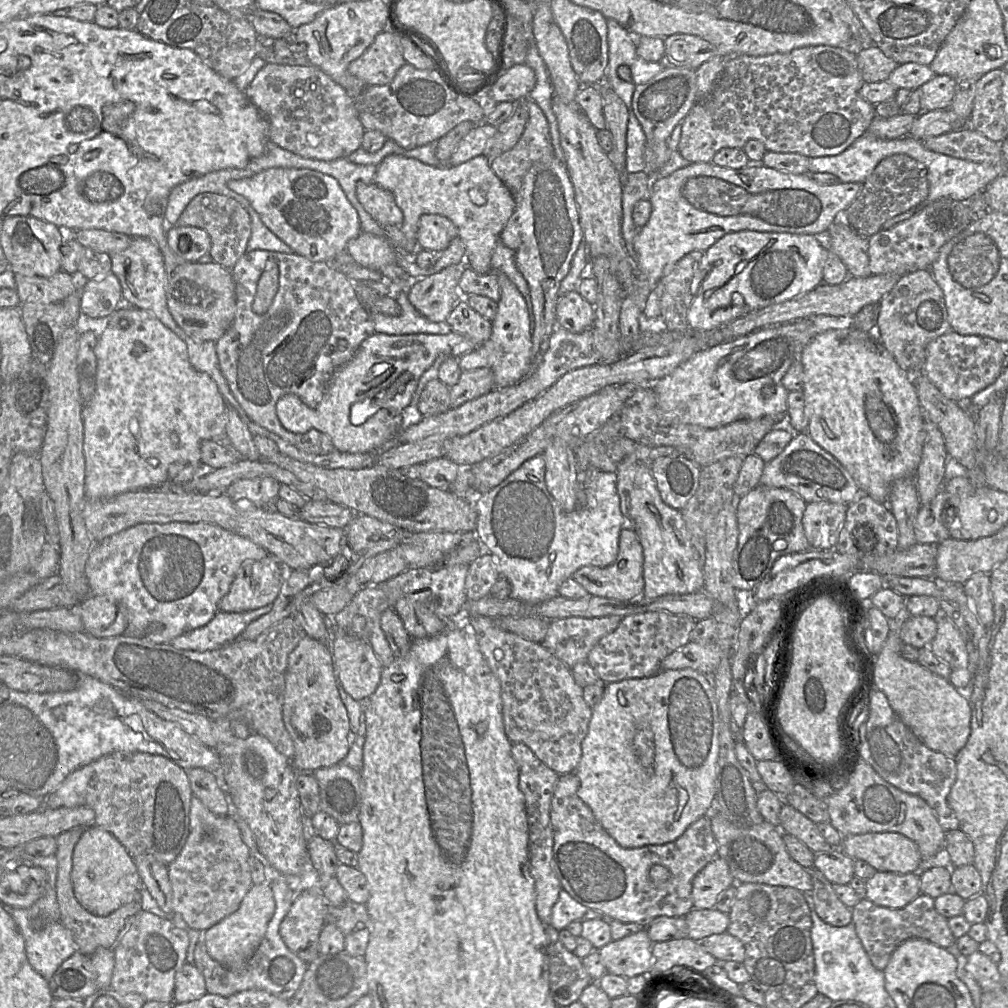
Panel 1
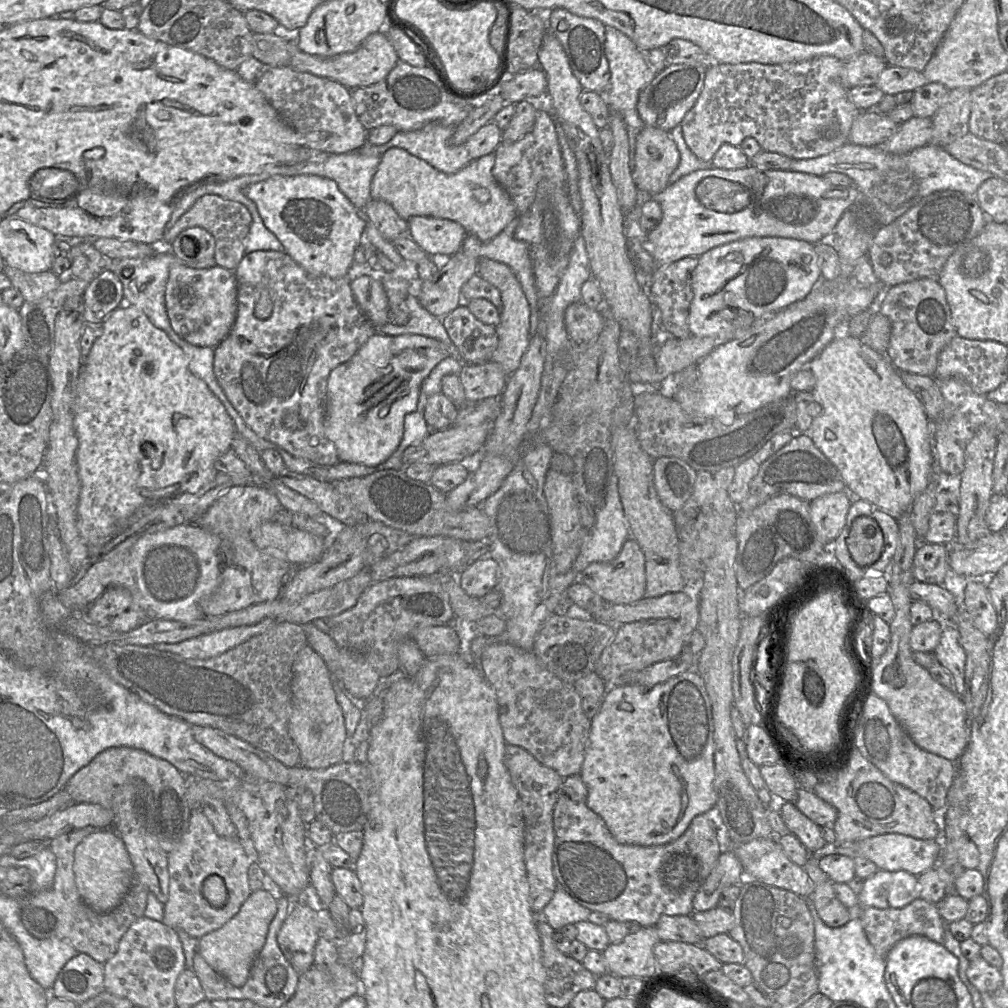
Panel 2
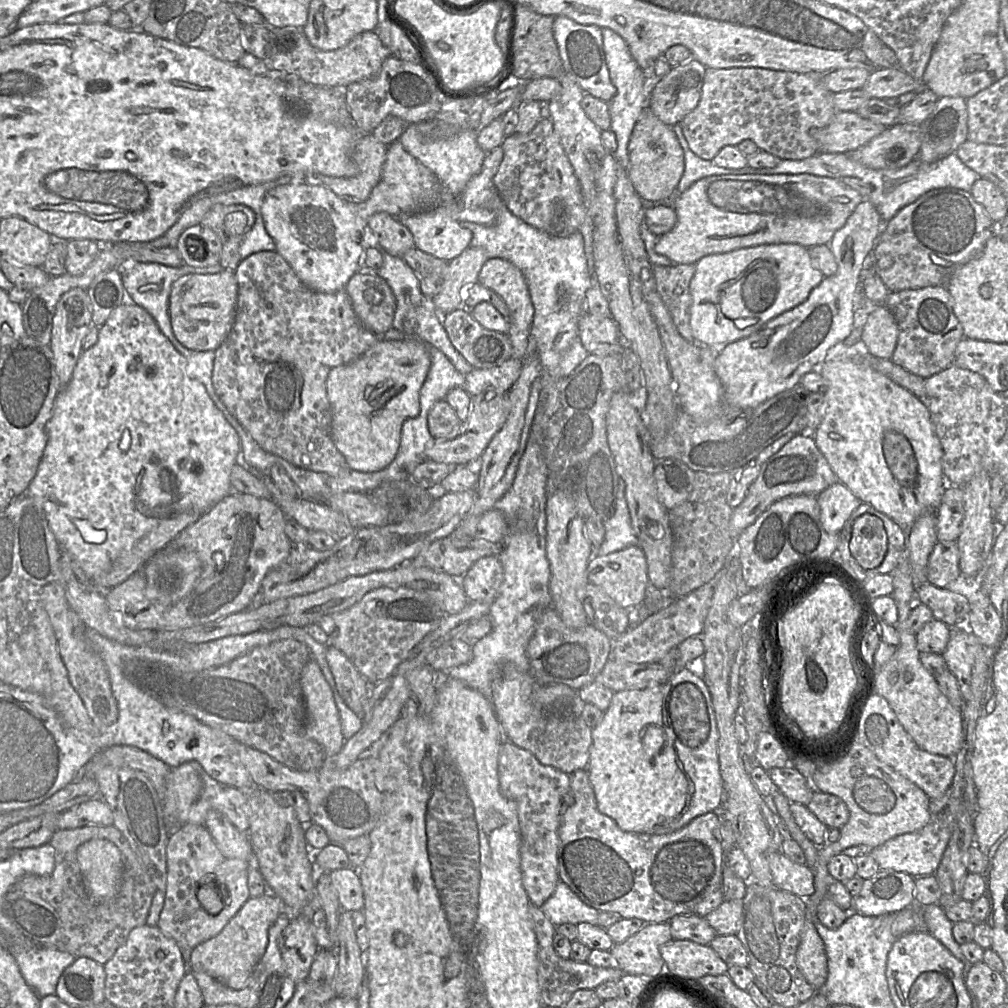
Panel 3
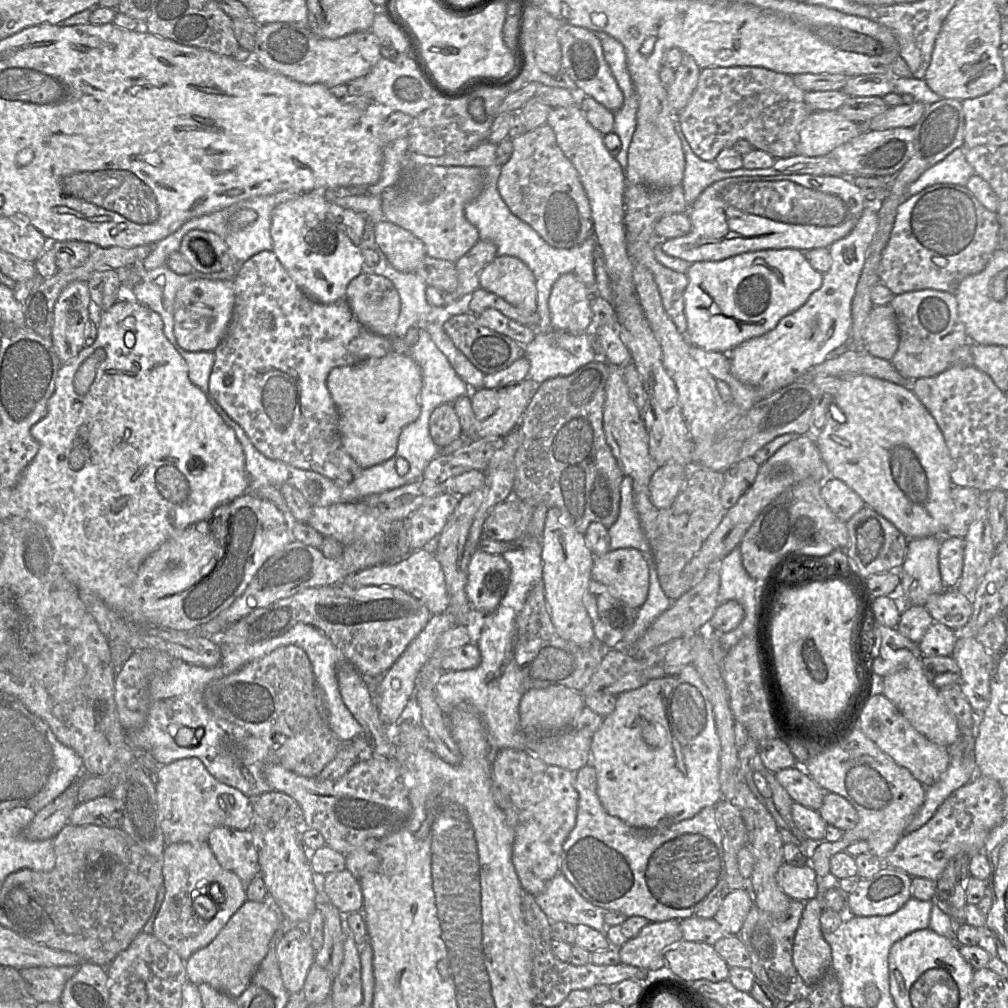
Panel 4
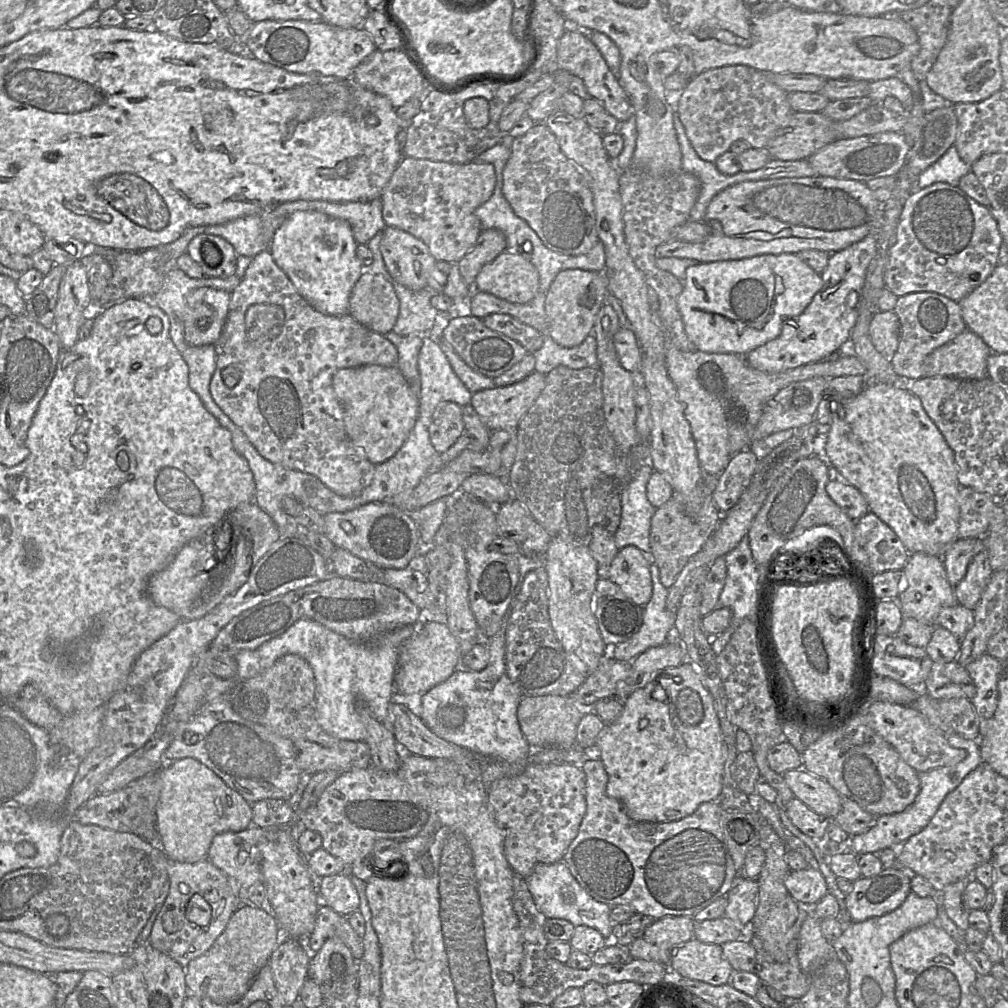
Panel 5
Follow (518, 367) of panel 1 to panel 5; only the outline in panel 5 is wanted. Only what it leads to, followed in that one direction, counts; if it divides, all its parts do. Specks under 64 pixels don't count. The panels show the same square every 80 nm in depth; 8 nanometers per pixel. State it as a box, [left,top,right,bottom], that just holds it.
[473,252,539,304]

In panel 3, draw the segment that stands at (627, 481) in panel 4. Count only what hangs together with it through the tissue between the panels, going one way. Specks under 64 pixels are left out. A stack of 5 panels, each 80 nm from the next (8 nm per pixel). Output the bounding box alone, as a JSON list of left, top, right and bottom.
[594,478,638,555]

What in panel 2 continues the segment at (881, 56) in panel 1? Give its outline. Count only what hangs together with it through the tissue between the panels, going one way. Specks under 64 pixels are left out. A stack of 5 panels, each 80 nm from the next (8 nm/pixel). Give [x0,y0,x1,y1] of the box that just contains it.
[842,51,887,89]

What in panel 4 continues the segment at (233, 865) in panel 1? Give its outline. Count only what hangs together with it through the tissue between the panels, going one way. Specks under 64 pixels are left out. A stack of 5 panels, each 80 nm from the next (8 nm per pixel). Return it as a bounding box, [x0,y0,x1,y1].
[152,840,247,960]

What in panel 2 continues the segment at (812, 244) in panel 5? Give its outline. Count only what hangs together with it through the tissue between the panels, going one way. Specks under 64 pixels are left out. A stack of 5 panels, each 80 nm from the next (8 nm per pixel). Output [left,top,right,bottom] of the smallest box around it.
[642,164,860,266]

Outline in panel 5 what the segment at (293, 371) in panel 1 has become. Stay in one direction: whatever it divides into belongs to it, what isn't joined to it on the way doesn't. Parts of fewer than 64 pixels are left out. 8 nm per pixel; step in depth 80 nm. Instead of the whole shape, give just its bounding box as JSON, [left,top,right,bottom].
[209,250,398,496]

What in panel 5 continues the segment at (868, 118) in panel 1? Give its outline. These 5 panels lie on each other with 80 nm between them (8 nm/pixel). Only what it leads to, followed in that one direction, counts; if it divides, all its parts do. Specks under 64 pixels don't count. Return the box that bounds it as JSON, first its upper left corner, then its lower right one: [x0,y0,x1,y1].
[675,65,794,163]

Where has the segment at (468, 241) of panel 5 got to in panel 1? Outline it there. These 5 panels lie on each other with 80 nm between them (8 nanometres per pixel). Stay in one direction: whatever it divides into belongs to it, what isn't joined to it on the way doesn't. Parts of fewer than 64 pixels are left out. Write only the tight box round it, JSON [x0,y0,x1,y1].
[416,214,458,253]

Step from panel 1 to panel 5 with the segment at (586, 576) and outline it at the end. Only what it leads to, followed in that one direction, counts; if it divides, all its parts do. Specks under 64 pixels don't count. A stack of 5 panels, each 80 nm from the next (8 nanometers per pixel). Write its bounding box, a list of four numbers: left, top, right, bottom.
[599,546,652,607]

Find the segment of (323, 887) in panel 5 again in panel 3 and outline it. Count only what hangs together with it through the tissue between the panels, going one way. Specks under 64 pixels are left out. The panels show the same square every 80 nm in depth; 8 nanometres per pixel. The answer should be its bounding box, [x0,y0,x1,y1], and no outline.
[329,867,364,911]

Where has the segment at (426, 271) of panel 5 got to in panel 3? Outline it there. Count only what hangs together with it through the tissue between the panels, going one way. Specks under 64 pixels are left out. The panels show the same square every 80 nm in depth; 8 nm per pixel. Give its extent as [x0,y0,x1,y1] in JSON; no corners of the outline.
[368,212,415,256]

